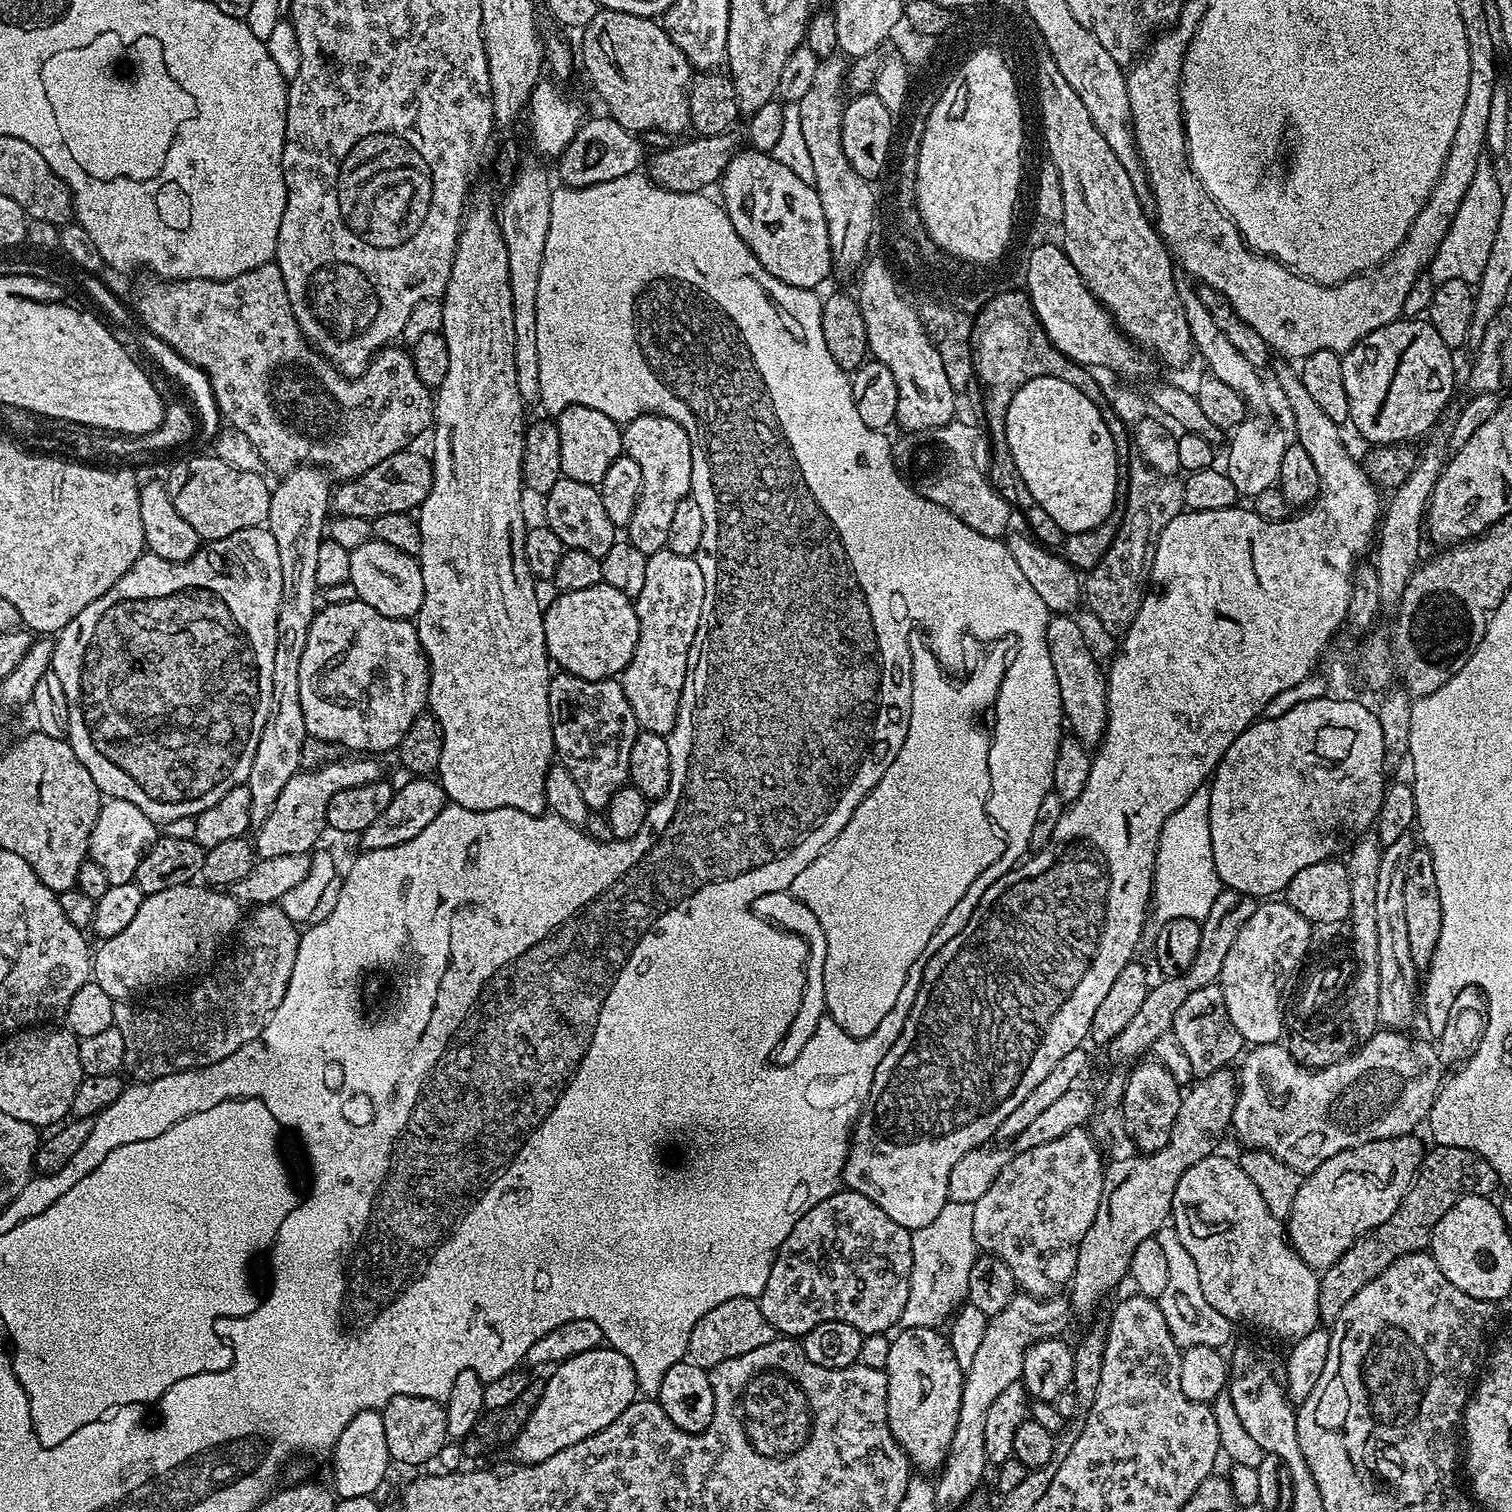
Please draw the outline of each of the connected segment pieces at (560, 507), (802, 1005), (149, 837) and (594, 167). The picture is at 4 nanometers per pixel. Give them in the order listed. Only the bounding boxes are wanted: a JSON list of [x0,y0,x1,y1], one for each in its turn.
[[543,475,618,557],[751,891,827,1065],[88,799,158,885],[558,114,645,188]]

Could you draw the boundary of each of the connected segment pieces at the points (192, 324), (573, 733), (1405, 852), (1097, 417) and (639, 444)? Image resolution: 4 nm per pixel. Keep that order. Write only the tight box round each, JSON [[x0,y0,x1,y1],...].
[[136,262,434,481],[548,670,638,809],[1375,835,1418,1030],[1006,378,1122,534],[622,412,692,557]]

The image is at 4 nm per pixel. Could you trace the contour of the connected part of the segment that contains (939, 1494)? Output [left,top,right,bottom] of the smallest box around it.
[935,1294,1070,1509]

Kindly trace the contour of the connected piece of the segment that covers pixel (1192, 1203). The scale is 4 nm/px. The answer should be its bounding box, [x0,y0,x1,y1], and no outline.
[1170,1155,1321,1342]

